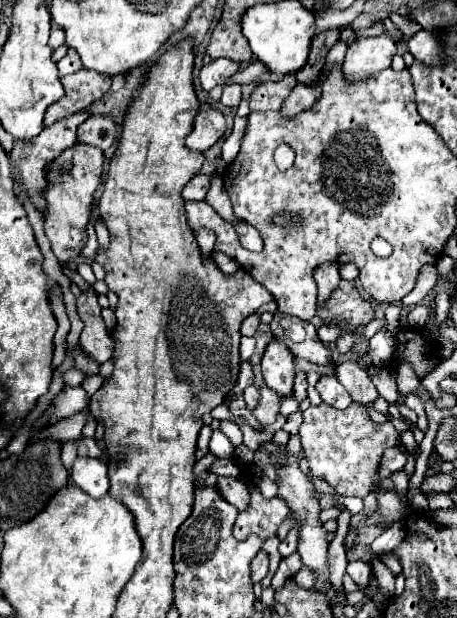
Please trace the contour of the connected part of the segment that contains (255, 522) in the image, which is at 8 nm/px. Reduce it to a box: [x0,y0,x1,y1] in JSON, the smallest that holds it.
[234,472,290,540]

